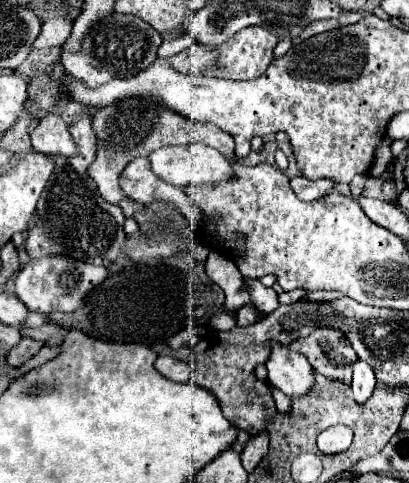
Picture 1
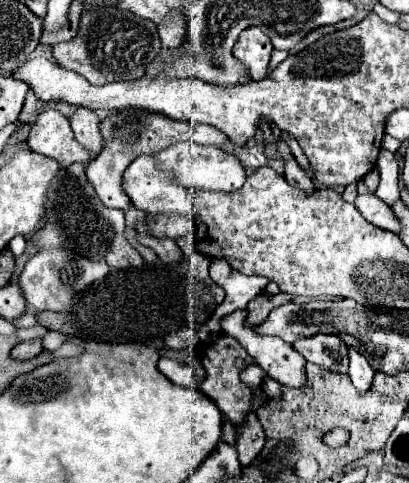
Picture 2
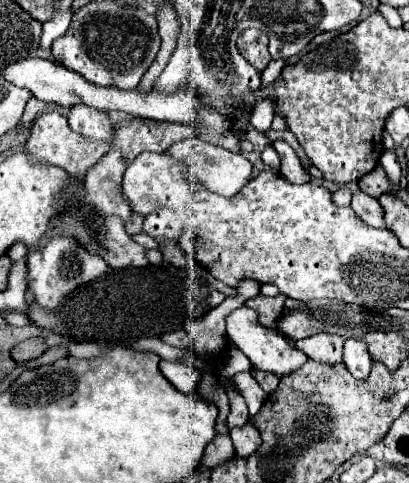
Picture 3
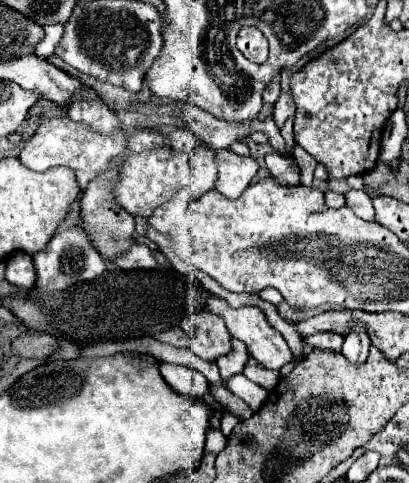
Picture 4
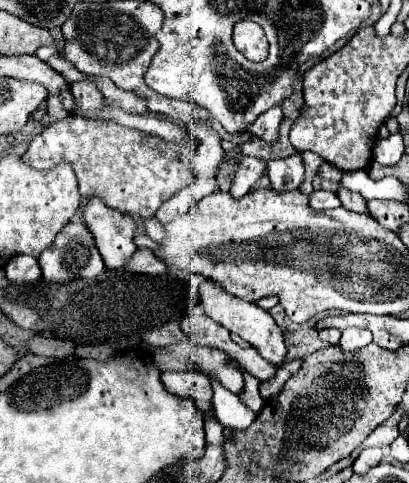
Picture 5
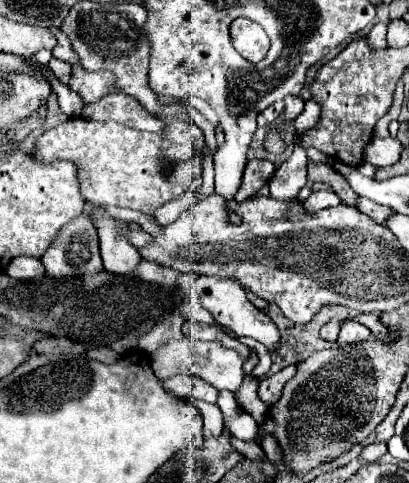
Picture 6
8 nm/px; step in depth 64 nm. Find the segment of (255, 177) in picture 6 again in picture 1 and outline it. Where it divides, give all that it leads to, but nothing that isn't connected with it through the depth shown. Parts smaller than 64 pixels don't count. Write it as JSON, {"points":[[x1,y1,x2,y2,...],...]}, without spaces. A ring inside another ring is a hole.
{"points":[[186,144,186,146,168,146,168,148,160,148,156,152,152,152,150,156,152,162,152,170,166,182,176,184,176,186,190,186,190,184,198,184,198,186,206,186,206,184,222,184,222,182,232,182,234,176,234,164,232,160,228,160,222,152,204,146,204,144]]}

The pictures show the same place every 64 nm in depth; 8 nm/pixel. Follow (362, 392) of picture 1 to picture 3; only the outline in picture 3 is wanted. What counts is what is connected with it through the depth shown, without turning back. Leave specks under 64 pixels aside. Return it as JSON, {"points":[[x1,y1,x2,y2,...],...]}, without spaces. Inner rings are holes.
{"points":[[348,338,344,344,344,364,352,372,352,376,364,378,370,372,370,354,364,340]]}

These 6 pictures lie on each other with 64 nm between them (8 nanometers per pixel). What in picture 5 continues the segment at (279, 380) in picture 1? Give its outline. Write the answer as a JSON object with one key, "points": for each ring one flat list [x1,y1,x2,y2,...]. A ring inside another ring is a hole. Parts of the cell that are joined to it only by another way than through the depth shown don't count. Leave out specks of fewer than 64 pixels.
{"points":[[204,280,198,286,198,294,200,294,200,304,202,304,206,316,210,316,218,324,222,324,226,330,230,330,230,332,238,334,240,338,244,338,246,342,250,342,258,350,258,354,262,358,266,358,270,364,278,364,278,362,284,360,286,346,284,346,282,332,276,326,274,318,266,310,262,310,262,308,254,306,252,302,246,302,246,300,242,300,238,296,232,296,230,292,224,290,222,284,212,282,212,280]]}

